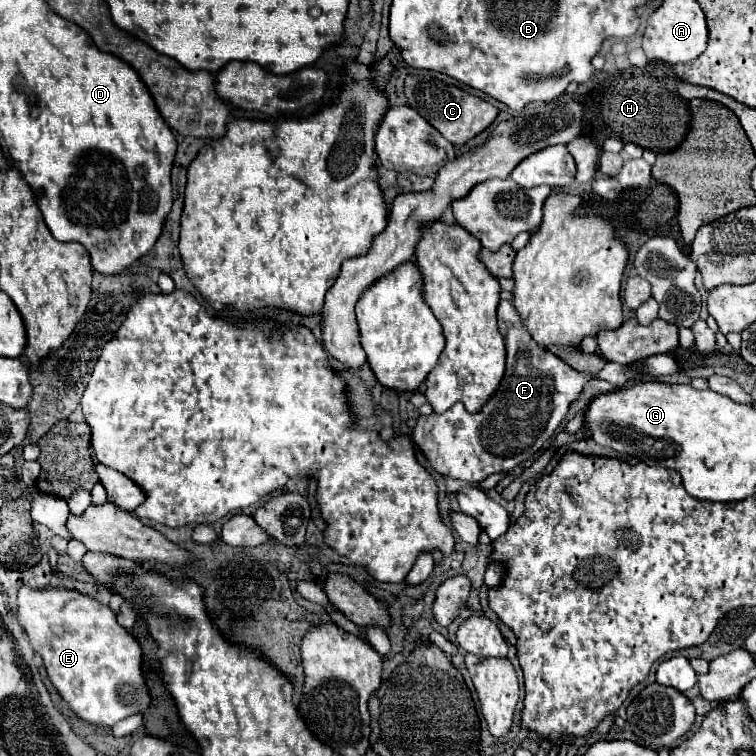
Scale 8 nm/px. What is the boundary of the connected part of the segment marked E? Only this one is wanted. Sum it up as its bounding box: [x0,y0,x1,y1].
[17,585,151,727]

